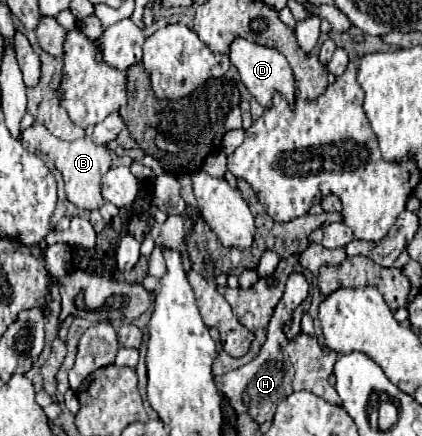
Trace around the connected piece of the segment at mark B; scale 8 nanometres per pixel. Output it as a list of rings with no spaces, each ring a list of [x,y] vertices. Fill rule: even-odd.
[[[34,123],[32,127],[22,131],[22,141],[28,143],[30,147],[38,149],[40,153],[44,153],[48,159],[54,161],[56,169],[62,173],[64,177],[64,185],[66,185],[66,197],[70,203],[74,203],[76,207],[82,209],[100,209],[104,205],[104,199],[100,195],[100,179],[102,175],[110,169],[112,165],[112,157],[110,157],[110,149],[106,145],[96,145],[92,141],[90,135],[80,137],[76,141],[64,141],[54,137],[44,125]]]

